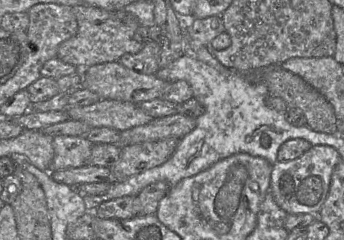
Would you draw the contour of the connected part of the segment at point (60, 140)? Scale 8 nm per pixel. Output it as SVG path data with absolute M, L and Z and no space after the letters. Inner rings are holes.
M59 135L53 138L54 158L48 172L88 164L93 144L84 136Z

